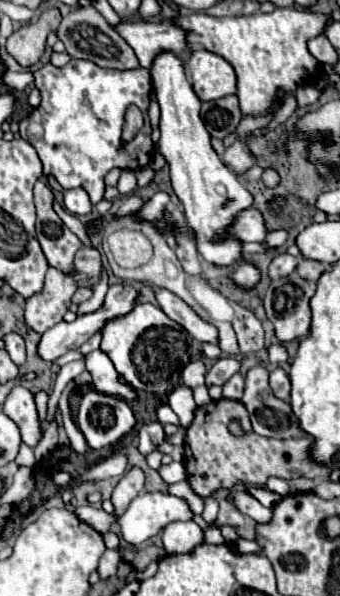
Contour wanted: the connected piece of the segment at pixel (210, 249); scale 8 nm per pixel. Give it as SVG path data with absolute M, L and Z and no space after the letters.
M162 53L156 57L150 73L154 81L156 99L162 109L160 117L162 137L156 145L156 151L160 151L170 165L172 189L184 203L188 227L196 233L198 253L202 253L202 257L208 263L224 267L236 263L236 267L232 269L232 279L240 287L252 289L260 281L260 273L254 265L242 259L240 241L230 239L226 235L226 227L232 223L234 215L252 205L252 195L212 149L210 135L200 119L200 99L196 97L192 85L186 79L182 61L174 53Z

